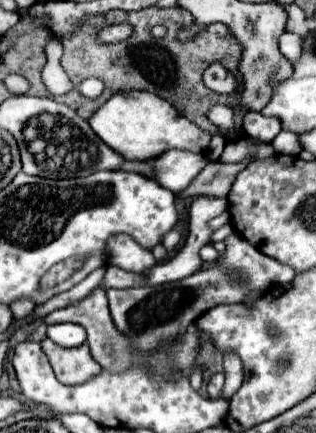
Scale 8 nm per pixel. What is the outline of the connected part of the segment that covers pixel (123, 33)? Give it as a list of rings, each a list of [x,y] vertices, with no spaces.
[[[118,24],[118,26],[108,26],[98,34],[98,42],[110,44],[110,42],[120,42],[126,40],[132,34],[132,26],[128,24]]]

